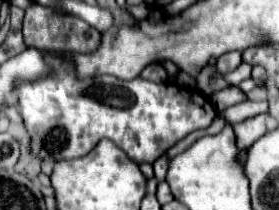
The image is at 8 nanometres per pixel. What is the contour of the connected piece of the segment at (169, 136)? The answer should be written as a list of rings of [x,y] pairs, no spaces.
[[[46,56],[54,68],[52,76],[22,82],[16,88],[26,130],[32,138],[32,154],[42,160],[72,160],[88,154],[102,138],[120,146],[134,162],[154,162],[168,148],[190,132],[208,128],[216,116],[204,94],[190,92],[176,84],[156,84],[144,78],[120,80],[116,76],[96,76],[78,80],[68,64],[58,56]]]

